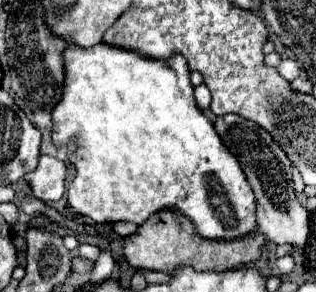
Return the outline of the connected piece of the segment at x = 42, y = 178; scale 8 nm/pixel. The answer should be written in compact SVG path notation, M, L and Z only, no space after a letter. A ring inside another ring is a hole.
M42 154L36 170L24 178L36 198L40 198L42 202L56 202L64 194L66 164L52 156Z

